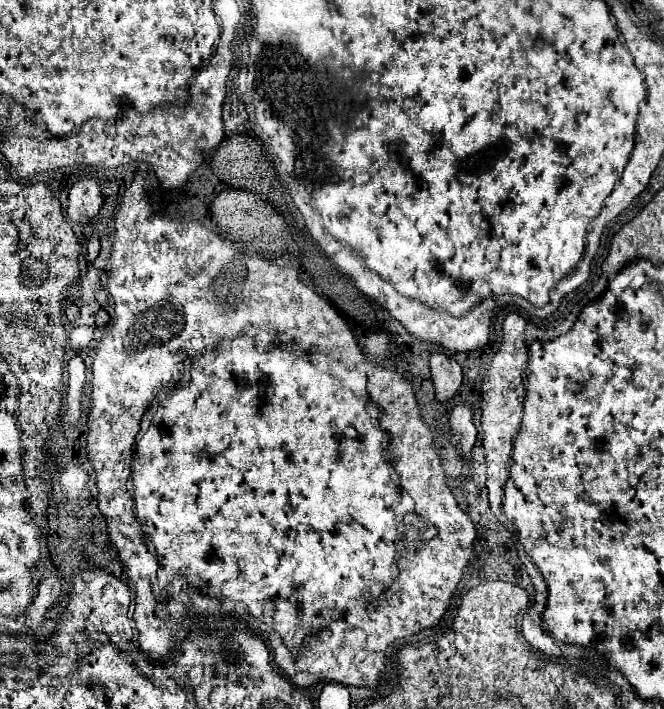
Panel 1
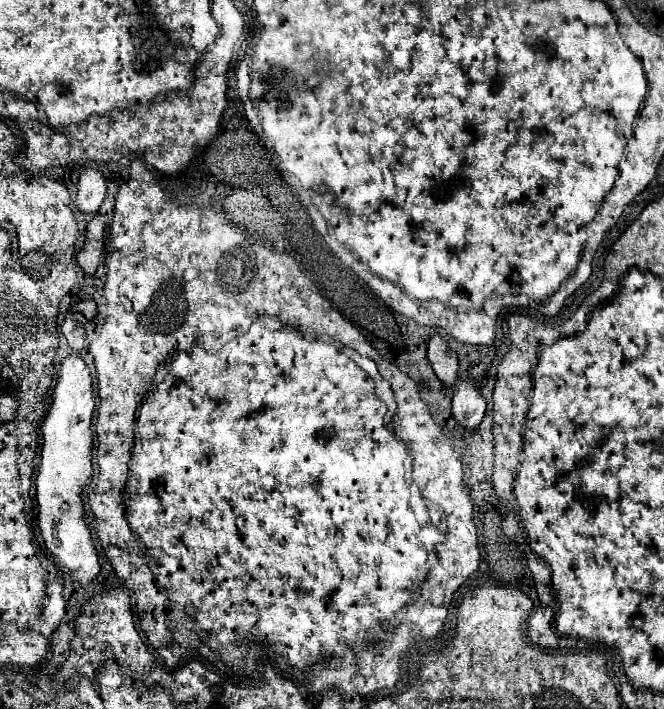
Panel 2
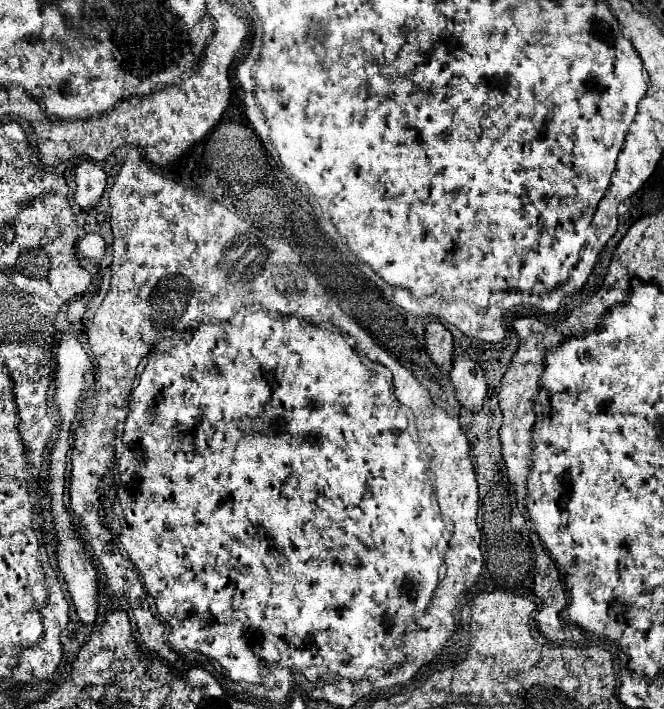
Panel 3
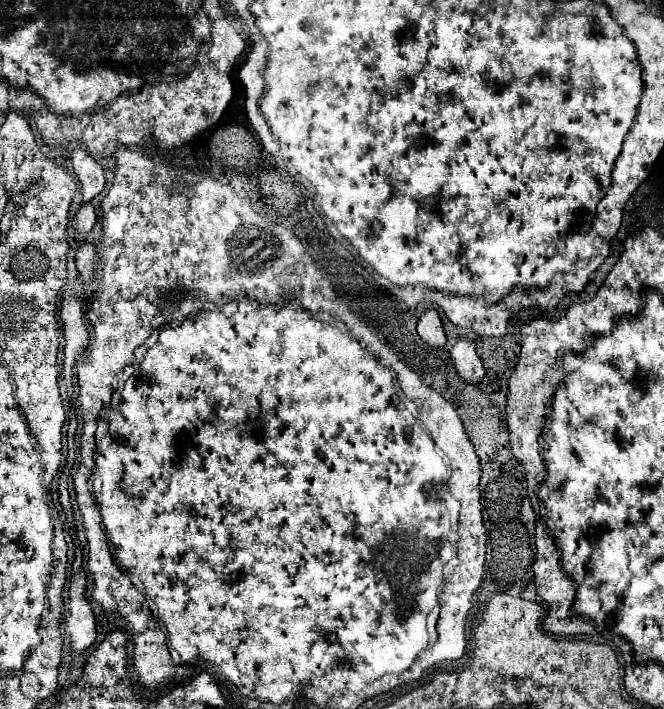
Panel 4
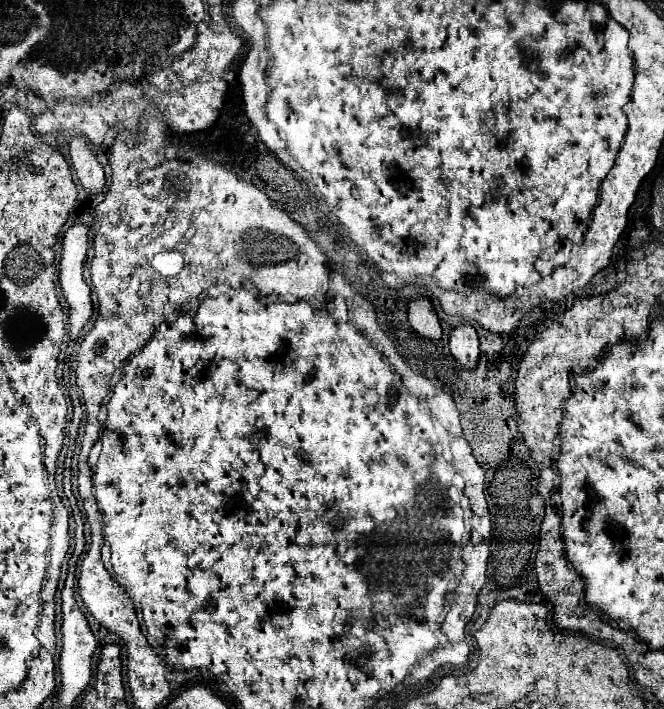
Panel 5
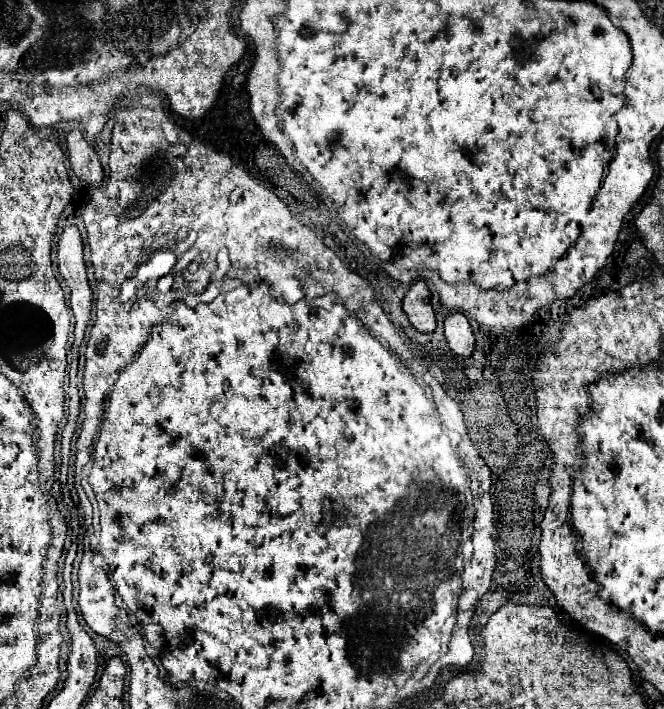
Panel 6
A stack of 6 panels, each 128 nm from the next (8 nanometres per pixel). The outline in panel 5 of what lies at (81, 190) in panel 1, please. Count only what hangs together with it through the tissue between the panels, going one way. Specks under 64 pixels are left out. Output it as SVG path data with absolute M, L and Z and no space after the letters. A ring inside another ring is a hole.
M74 138L70 142L70 160L76 170L76 176L80 178L84 190L88 194L100 194L104 190L104 170L96 156L90 152L84 138Z

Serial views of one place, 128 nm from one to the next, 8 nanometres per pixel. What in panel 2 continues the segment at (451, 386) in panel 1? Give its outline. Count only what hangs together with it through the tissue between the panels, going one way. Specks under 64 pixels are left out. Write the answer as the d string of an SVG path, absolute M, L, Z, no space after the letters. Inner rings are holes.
M434 334L428 344L428 360L430 360L438 380L446 388L454 386L454 382L458 378L458 358L456 358L456 352L450 350L446 340L438 334Z

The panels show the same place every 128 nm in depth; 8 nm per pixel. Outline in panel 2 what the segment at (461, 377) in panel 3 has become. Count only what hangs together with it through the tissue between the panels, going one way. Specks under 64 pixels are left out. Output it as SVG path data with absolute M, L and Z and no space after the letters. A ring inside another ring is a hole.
M458 380L454 388L456 388L456 392L454 392L454 400L452 400L452 416L462 428L474 432L478 428L480 420L484 418L486 402L472 382Z

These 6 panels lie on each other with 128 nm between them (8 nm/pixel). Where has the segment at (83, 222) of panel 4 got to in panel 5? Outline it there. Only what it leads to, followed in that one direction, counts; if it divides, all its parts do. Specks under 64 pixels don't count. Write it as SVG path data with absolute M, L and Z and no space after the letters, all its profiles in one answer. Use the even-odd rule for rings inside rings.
M74 224L64 234L64 252L60 262L60 286L68 304L70 344L78 342L82 328L92 316L90 288L82 278L88 250L88 224Z

